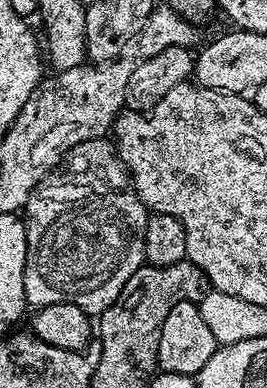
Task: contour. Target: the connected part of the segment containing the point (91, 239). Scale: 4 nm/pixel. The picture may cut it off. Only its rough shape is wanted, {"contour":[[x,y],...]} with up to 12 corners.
{"contour":[[108,138],[23,208],[26,304],[100,316],[150,214]]}

